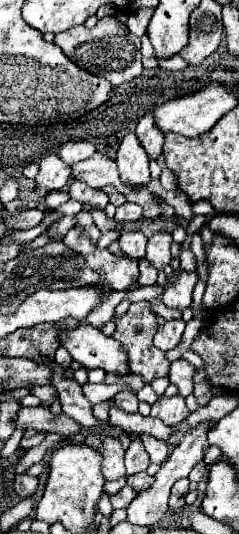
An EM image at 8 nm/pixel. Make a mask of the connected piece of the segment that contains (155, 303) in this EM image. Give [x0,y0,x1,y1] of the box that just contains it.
[150,298,182,320]

